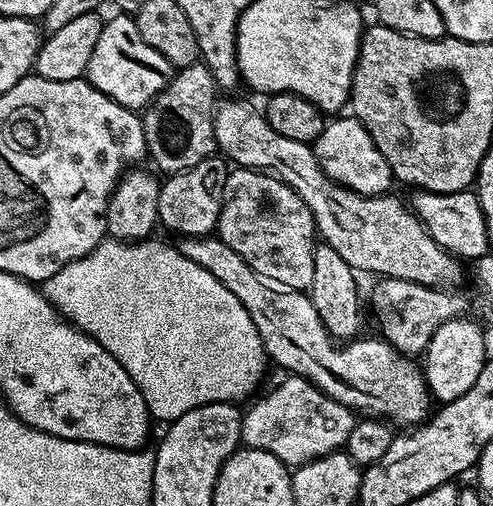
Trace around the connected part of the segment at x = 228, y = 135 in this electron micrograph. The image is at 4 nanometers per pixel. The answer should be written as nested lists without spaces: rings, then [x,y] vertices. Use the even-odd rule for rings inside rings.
[[[249,101],[220,102],[213,111],[213,130],[217,149],[234,166],[268,171],[287,183],[312,211],[320,240],[334,248],[354,271],[378,273],[381,279],[419,283],[430,289],[444,290],[460,283],[462,262],[431,239],[406,202],[404,205],[394,195],[360,197],[337,185],[319,167],[312,144],[279,135],[258,106],[256,109]]]

